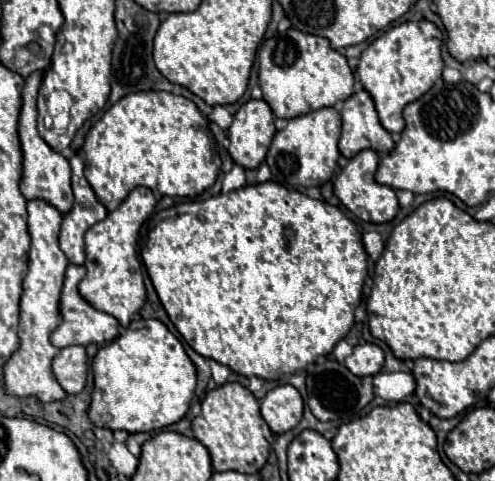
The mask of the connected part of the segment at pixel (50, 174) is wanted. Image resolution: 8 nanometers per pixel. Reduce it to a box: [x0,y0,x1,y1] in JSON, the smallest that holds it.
[18,72,74,214]

